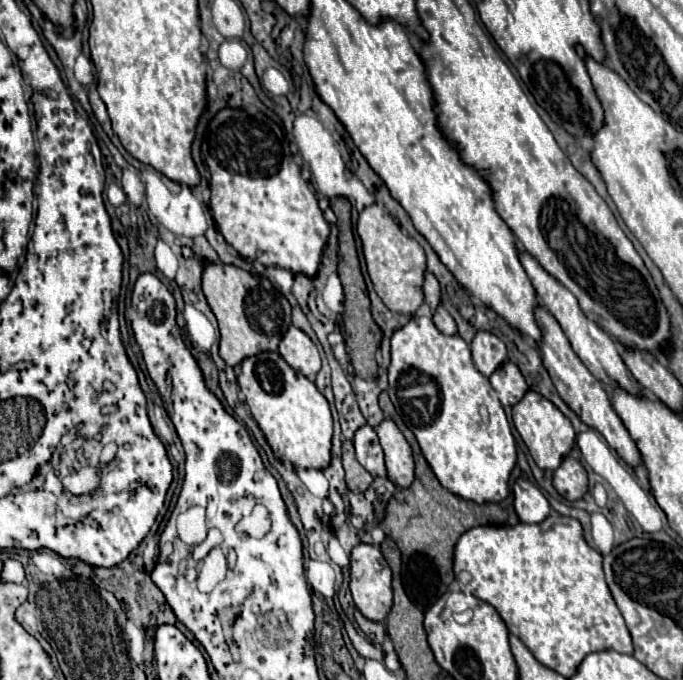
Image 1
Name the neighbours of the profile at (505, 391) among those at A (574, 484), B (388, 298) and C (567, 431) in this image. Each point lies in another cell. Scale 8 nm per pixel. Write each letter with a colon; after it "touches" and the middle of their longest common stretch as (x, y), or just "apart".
A: apart
B: apart
C: touches (520, 398)

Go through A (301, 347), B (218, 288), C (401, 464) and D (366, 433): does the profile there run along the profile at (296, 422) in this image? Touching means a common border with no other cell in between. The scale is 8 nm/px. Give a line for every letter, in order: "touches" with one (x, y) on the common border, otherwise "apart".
A: touches (292, 367)
B: touches (257, 353)
C: apart
D: apart

